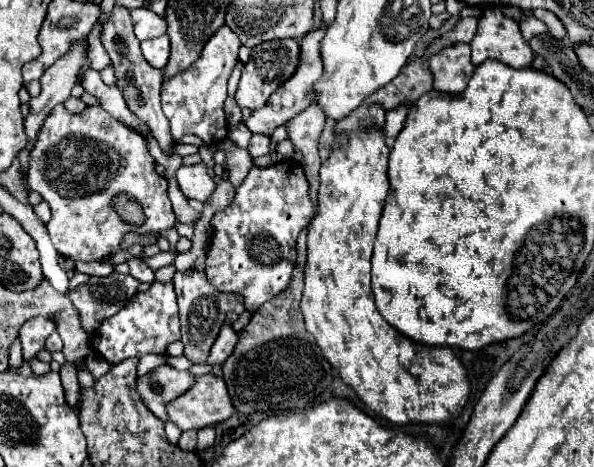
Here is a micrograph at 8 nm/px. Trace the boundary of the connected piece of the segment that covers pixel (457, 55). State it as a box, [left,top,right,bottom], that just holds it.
[430,43,474,93]

